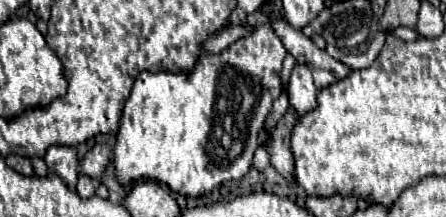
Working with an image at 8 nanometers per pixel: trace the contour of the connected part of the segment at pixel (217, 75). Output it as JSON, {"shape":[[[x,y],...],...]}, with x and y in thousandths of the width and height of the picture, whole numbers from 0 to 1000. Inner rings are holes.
{"shape":[[[585,111],[563,138],[558,166],[536,175],[513,221],[491,249],[451,249],[424,332],[316,332],[298,387],[294,442],[280,470],[271,571],[262,599],[258,664],[258,774],[271,848],[289,848],[303,820],[348,820],[374,848],[388,885],[406,903],[460,903],[478,866],[513,839],[540,829],[563,765],[567,700],[576,691],[576,627],[590,590],[612,461],[626,442],[630,406],[630,313],[643,230],[630,175],[617,157],[608,111]],[[527,323],[527,507],[518,488]]]}

